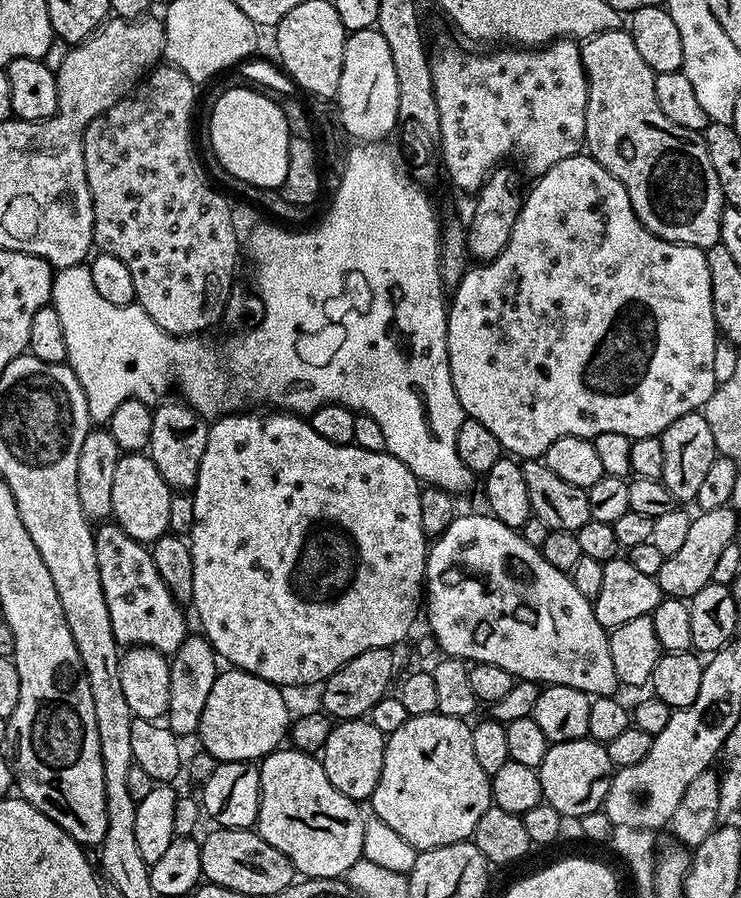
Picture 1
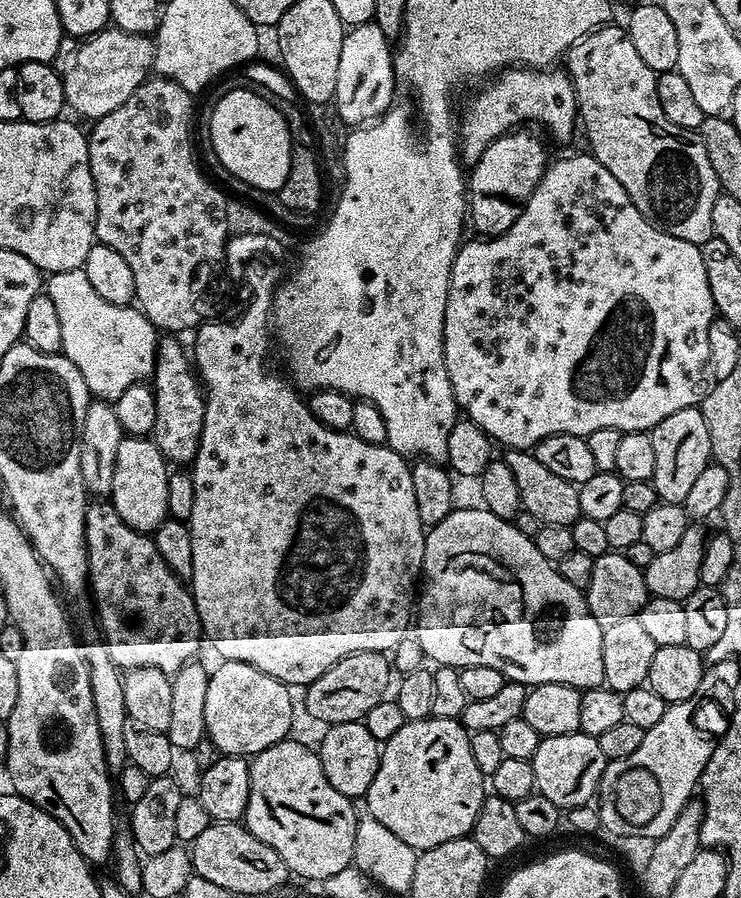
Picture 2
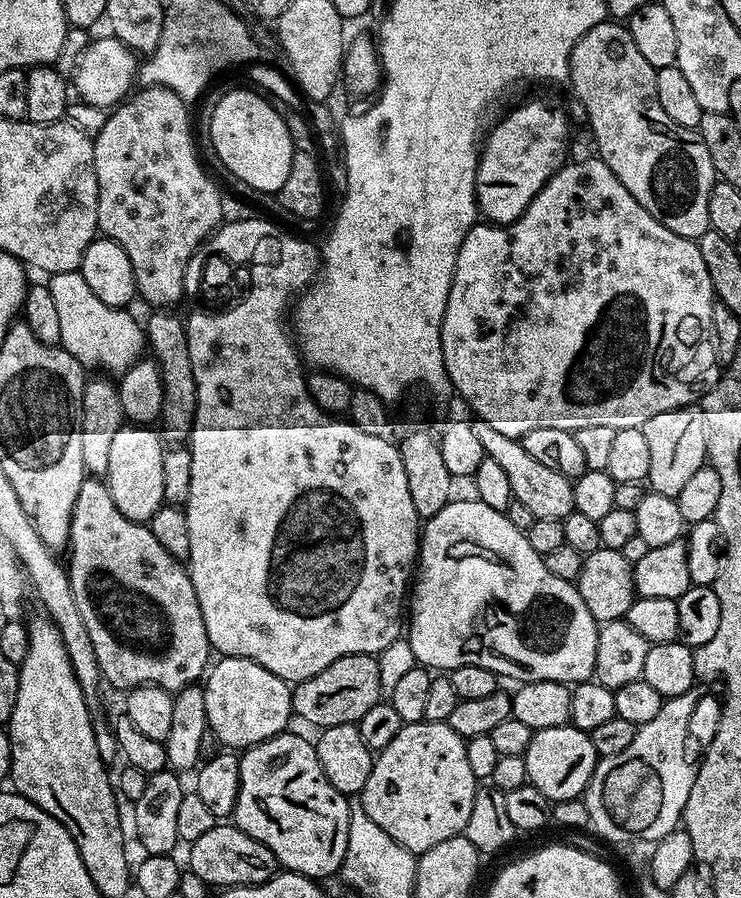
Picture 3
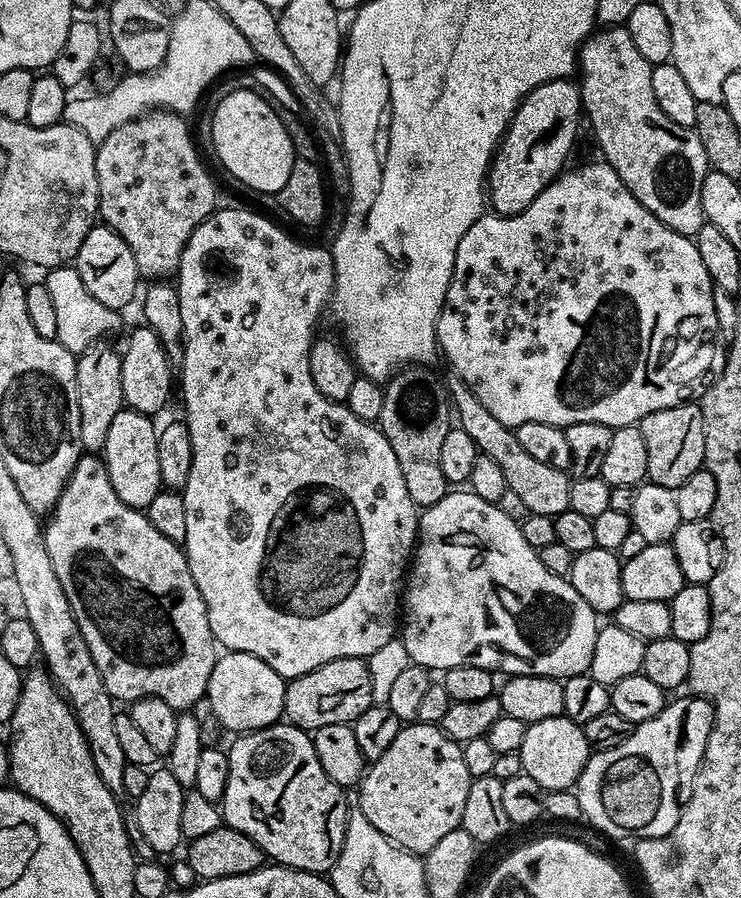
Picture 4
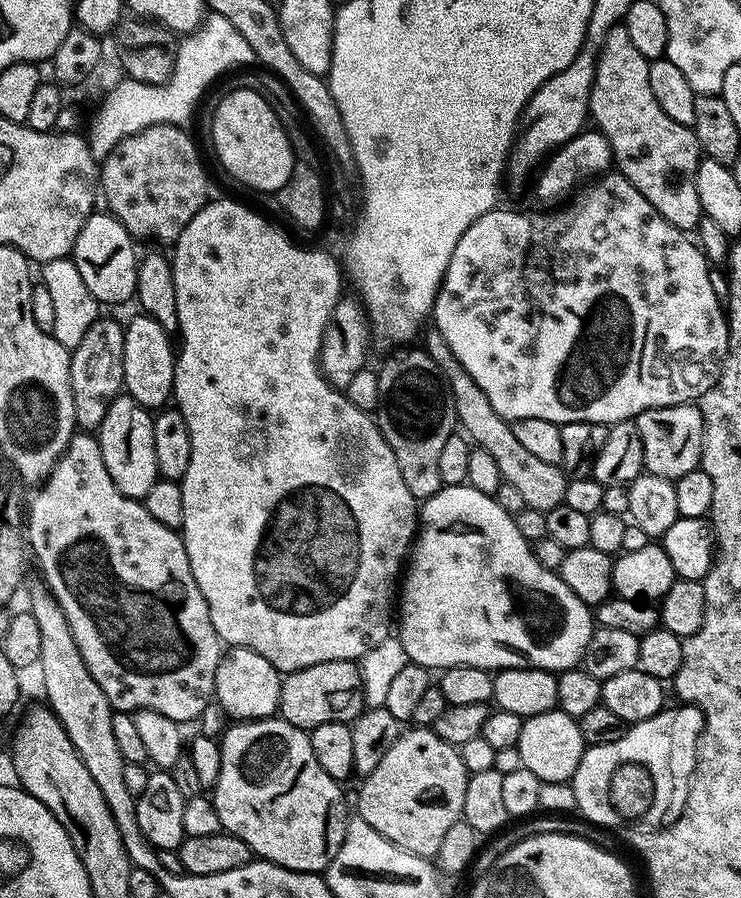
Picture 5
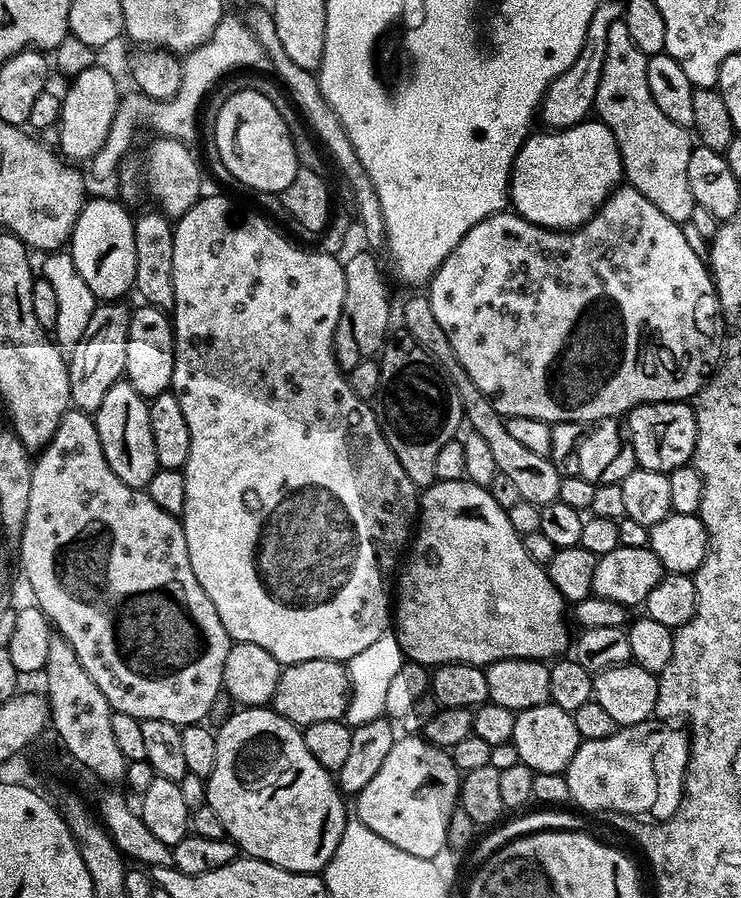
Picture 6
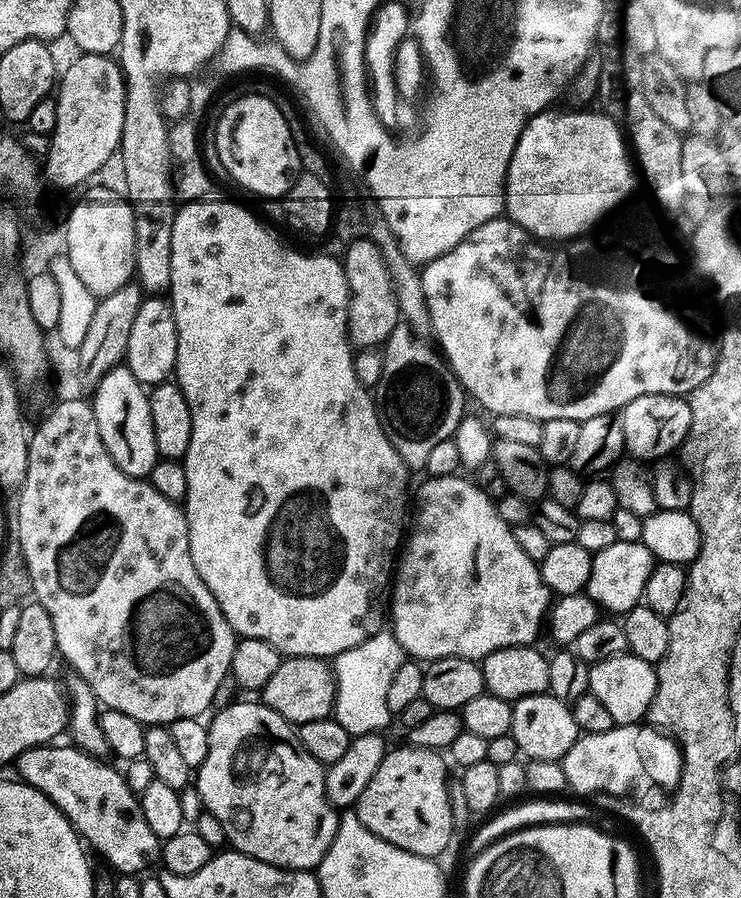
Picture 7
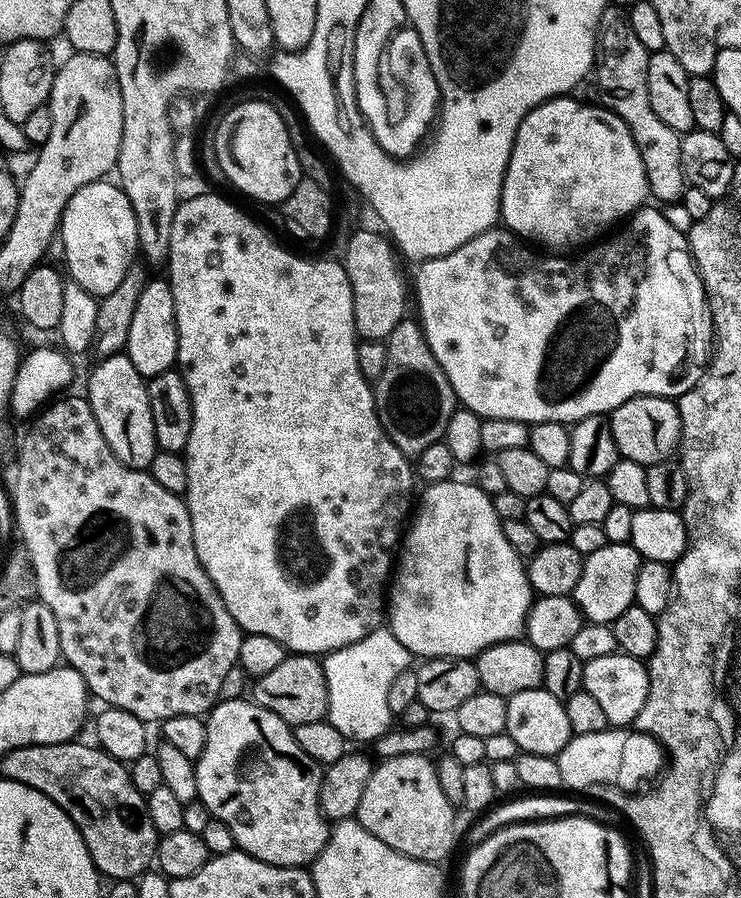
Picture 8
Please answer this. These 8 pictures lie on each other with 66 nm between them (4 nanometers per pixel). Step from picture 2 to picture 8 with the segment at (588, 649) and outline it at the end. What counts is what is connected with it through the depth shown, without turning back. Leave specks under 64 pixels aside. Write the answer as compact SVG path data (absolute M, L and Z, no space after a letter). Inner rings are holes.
M456 479L427 485L421 496L419 493L414 515L403 533L402 547L390 580L386 624L392 629L394 638L398 638L398 642L402 642L402 646L406 646L406 650L416 658L457 656L466 660L475 658L479 652L498 642L521 639L534 599L525 561L516 553L514 546L506 542L503 523L498 514L494 514L492 497L476 483L468 481L467 484Z

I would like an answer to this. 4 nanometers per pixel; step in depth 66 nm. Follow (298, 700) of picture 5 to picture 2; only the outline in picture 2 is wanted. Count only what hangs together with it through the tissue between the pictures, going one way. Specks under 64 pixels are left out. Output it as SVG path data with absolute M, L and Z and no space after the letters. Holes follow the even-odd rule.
M385 653L350 654L334 662L334 666L330 666L330 670L322 674L322 678L303 689L304 708L314 719L321 720L321 725L324 726L363 721L364 716L370 714L371 708L378 706L378 702L382 702L389 695L390 685L393 683L392 676L394 680L393 665Z

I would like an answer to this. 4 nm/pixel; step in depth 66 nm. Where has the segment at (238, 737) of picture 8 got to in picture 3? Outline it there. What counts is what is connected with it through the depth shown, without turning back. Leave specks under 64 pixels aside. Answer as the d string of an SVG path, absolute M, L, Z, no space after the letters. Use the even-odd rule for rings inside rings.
M292 730L279 732L266 742L258 742L252 748L243 749L240 756L240 789L236 795L234 823L250 838L262 842L276 856L287 871L300 872L304 876L336 876L348 851L348 802L345 796L322 774L316 745L311 739L303 740Z

